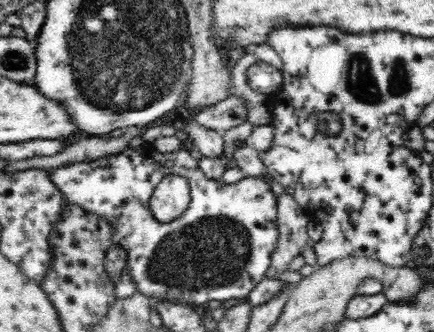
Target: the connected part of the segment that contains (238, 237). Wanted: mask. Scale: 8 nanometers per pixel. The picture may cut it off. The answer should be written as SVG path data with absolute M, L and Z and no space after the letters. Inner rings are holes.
M142 144L137 148L127 148L119 153L113 155L103 156L99 159L91 160L90 162L81 162L71 164L69 167L59 167L59 169L53 169L49 172L51 181L55 184L55 187L59 188L59 191L63 194L63 197L69 204L79 206L79 208L85 210L87 214L93 214L101 219L103 222L109 222L109 226L113 228L111 231L111 248L121 247L125 250L125 270L127 274L131 276L131 280L135 282L137 286L137 292L146 295L148 297L157 296L159 300L165 300L168 302L177 302L178 304L185 304L186 306L203 305L209 301L227 301L227 299L247 299L248 295L253 291L253 287L259 283L265 276L267 267L270 266L272 253L276 249L276 242L279 239L279 228L276 224L277 219L277 202L276 197L271 189L271 186L261 178L245 177L241 181L234 184L226 184L221 180L211 180L205 178L205 175L200 171L197 162L193 160L193 157L187 153L187 151L179 150L175 153L161 153L156 149L153 149L151 144L151 173L149 173L149 149L146 144ZM169 175L177 175L183 178L187 178L190 187L190 203L188 207L183 211L183 215L179 215L177 219L173 221L167 221L163 223L158 219L155 219L153 212L150 210L150 199L153 190L158 186L158 183Z

